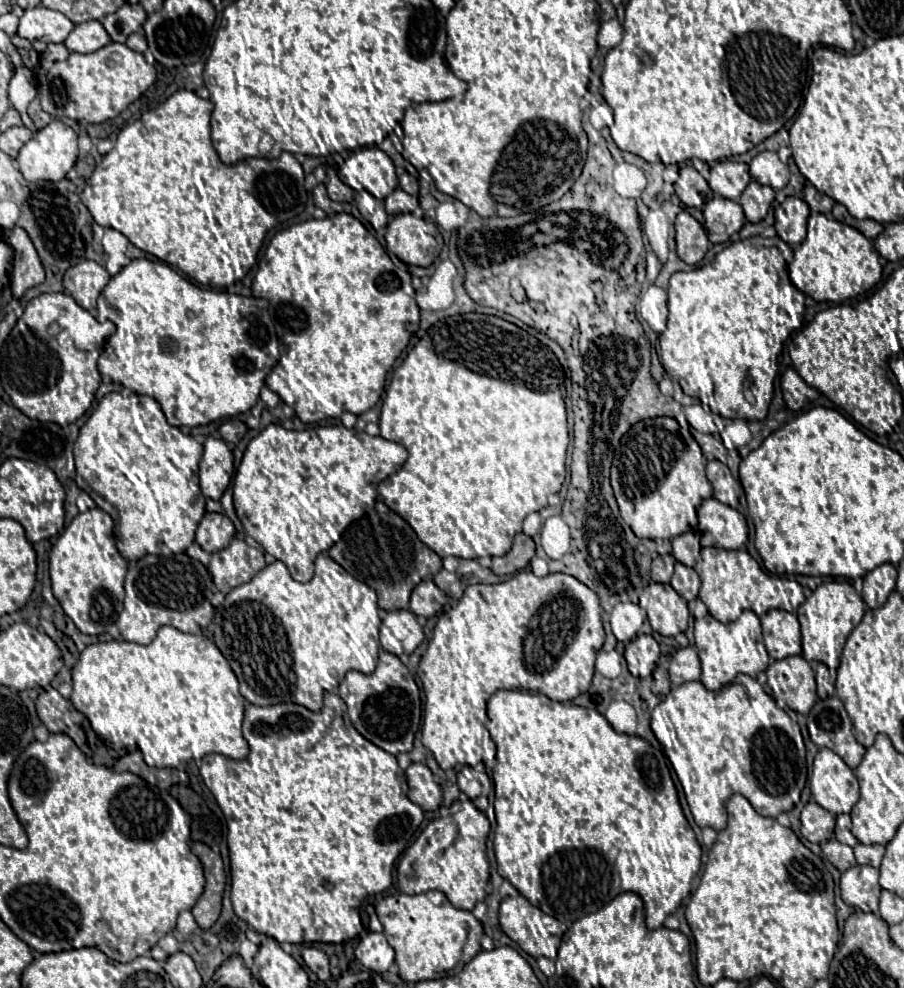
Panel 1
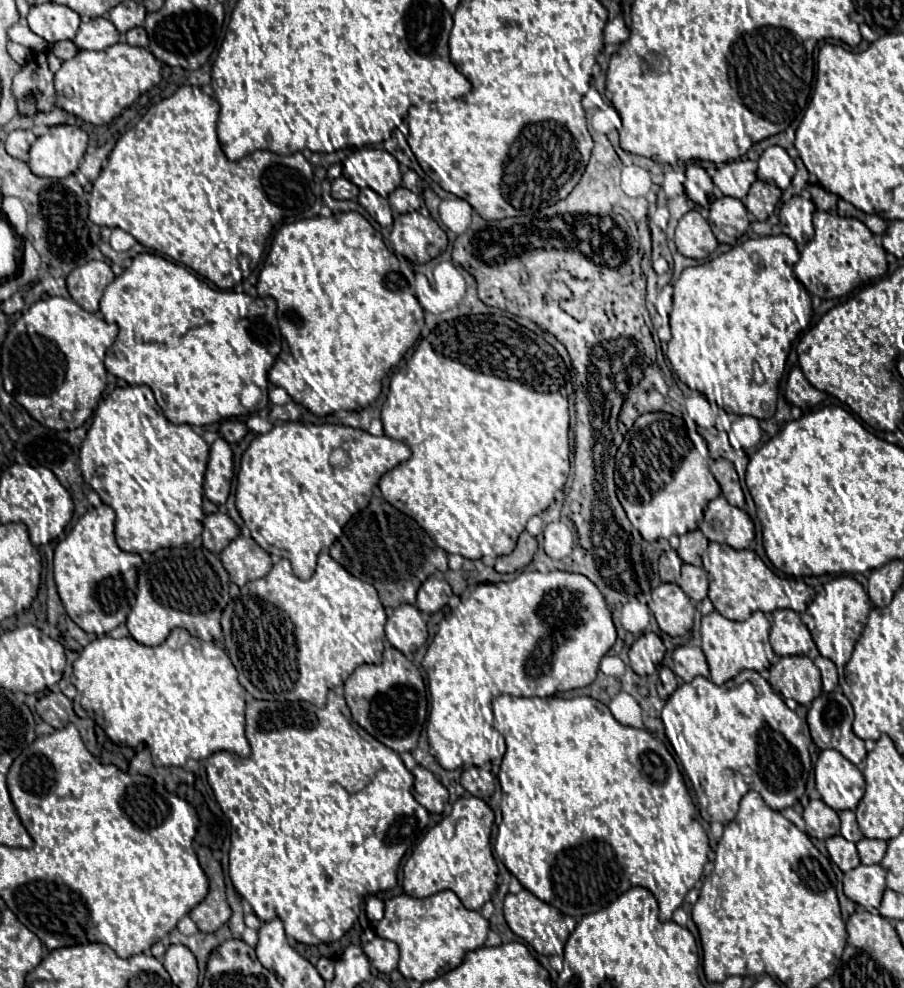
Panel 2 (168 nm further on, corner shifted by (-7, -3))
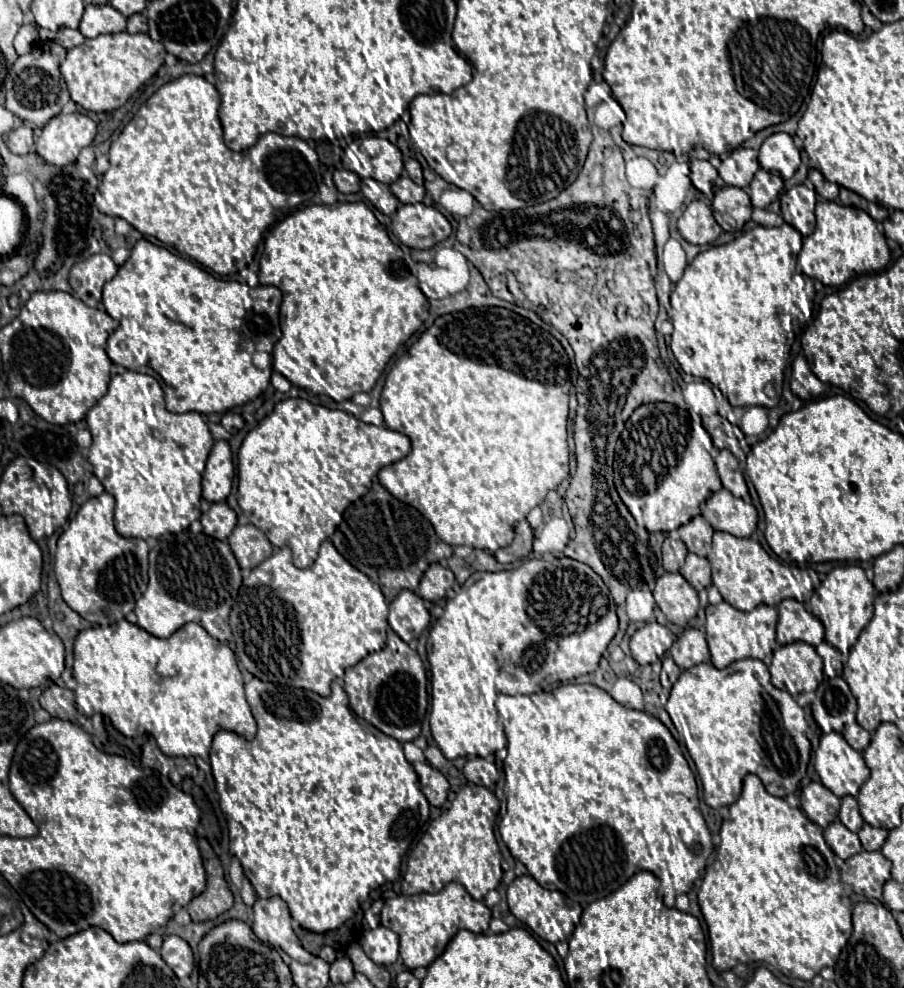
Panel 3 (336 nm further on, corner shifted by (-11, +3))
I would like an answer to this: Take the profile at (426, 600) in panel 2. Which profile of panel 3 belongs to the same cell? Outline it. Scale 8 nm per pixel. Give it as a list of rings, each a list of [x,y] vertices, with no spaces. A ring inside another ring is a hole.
[[[430,564],[430,568],[424,572],[420,580],[418,594],[424,600],[438,602],[438,600],[444,600],[446,592],[452,586],[454,586],[454,574],[450,572],[450,568],[444,568],[442,564]]]

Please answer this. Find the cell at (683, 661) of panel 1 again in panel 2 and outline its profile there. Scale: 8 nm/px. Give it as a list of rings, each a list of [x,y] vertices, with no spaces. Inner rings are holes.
[[[698,646],[676,648],[672,654],[672,662],[674,662],[674,666],[672,666],[674,674],[684,682],[690,682],[696,676],[704,676],[704,678],[710,676],[704,652]]]

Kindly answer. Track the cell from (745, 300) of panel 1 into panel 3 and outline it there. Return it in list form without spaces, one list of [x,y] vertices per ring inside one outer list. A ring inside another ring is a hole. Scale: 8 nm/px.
[[[782,224],[780,228],[756,226],[728,244],[700,252],[684,270],[684,276],[680,278],[680,282],[676,282],[672,290],[670,300],[674,332],[670,348],[680,368],[686,374],[708,380],[710,384],[720,388],[720,392],[733,407],[776,408],[780,402],[780,390],[784,382],[782,372],[789,360],[792,342],[786,332],[792,332],[792,319],[799,321],[800,329],[812,319],[815,295],[813,280],[796,272],[796,258],[800,254],[800,248],[802,236],[790,224]],[[768,384],[774,388],[770,396],[766,394]]]

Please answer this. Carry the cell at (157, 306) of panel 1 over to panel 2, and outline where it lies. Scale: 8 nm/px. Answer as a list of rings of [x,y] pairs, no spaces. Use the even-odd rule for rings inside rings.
[[[150,252],[134,256],[132,264],[104,290],[100,312],[106,322],[118,324],[120,328],[116,342],[105,355],[106,370],[128,384],[150,386],[158,406],[172,424],[206,426],[248,414],[240,404],[242,388],[252,382],[264,392],[268,386],[268,370],[280,354],[276,302],[271,297],[253,298],[245,293],[214,290],[184,266]]]

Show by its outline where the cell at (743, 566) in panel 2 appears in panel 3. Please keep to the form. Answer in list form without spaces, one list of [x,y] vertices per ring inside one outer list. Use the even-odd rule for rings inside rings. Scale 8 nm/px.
[[[726,532],[714,534],[708,560],[712,564],[712,584],[718,588],[718,592],[730,606],[742,612],[750,612],[760,604],[778,606],[787,598],[804,602],[821,584],[816,572],[811,568],[778,562],[758,542],[750,538],[736,538]]]

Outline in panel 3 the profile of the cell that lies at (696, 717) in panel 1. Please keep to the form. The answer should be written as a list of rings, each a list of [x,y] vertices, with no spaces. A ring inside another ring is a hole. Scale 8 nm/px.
[[[744,658],[724,670],[712,664],[684,670],[670,692],[666,712],[684,738],[704,786],[704,802],[712,808],[732,806],[740,798],[746,774],[756,774],[766,792],[780,798],[794,794],[806,776],[810,760],[804,738],[806,714],[788,692],[772,686],[770,672],[760,660]]]

